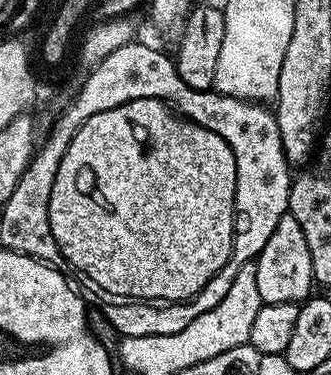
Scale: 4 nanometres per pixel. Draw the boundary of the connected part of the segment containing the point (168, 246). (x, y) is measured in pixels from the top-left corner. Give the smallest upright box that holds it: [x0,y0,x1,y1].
[48,96,236,303]

